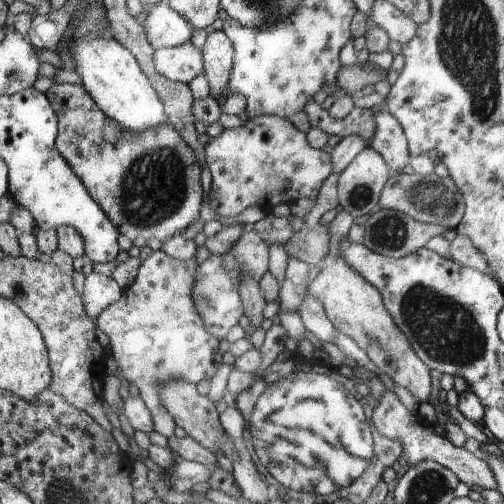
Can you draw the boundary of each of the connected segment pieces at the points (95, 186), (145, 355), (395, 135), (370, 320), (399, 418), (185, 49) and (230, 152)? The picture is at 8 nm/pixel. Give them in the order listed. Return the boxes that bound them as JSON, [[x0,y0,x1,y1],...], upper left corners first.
[[45,83,204,242],[96,250,223,439],[369,110,412,175],[308,209,432,405],[372,390,497,490],[153,41,203,84],[205,115,332,223]]

